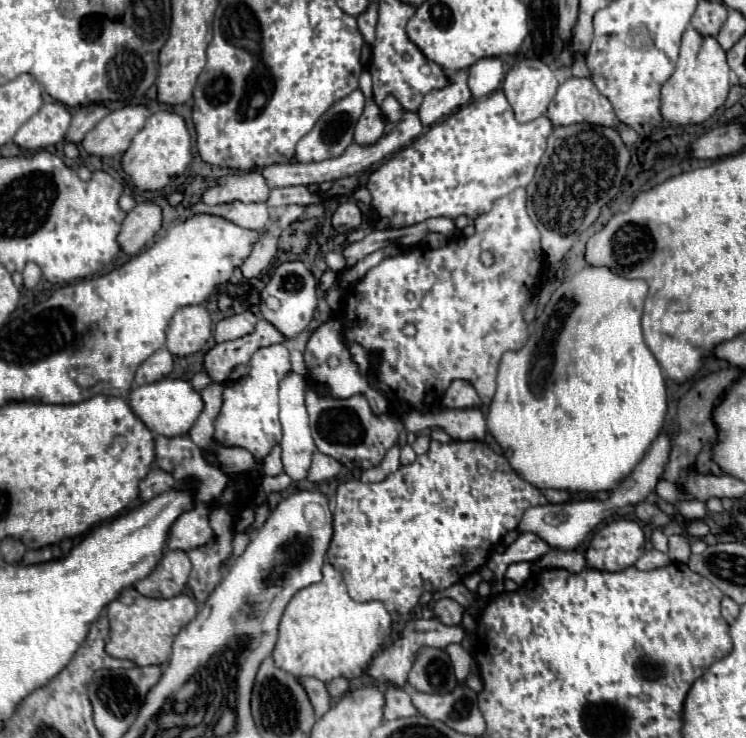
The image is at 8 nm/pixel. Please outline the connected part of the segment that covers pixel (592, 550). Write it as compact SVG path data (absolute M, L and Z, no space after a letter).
M617 519L595 531L585 553L595 569L619 571L631 567L645 553L645 533L629 519Z

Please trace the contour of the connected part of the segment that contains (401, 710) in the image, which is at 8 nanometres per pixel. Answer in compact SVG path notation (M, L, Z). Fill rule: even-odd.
M389 687L385 689L385 703L383 703L383 717L385 719L399 719L399 717L411 717L417 713L417 709L411 705L411 697L405 689Z

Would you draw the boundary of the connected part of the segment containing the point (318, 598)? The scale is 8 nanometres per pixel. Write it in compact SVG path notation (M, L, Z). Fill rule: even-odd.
M323 565L323 579L295 593L289 601L281 625L279 639L273 651L273 661L279 669L295 677L315 677L331 681L335 677L359 677L369 659L389 641L391 617L379 601L357 603L347 595L347 587L337 569Z

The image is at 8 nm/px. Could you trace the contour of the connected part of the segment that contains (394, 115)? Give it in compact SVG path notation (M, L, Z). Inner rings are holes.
M387 97L381 105L379 105L385 121L399 121L399 117L403 115L403 107L393 99L393 97Z

